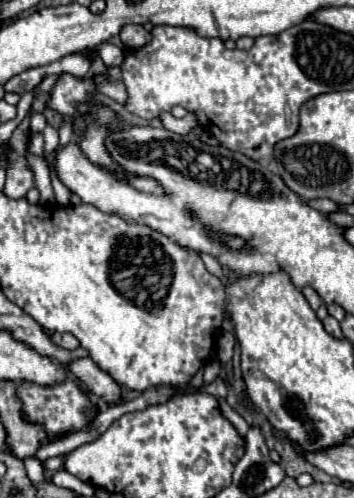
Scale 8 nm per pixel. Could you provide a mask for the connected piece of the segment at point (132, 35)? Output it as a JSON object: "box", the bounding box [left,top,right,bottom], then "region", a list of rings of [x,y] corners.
{"box":[119,23,151,49],"region":[[[135,23],[125,25],[119,35],[121,35],[125,49],[139,49],[151,41],[151,31],[147,31],[143,25],[135,25]]]}

